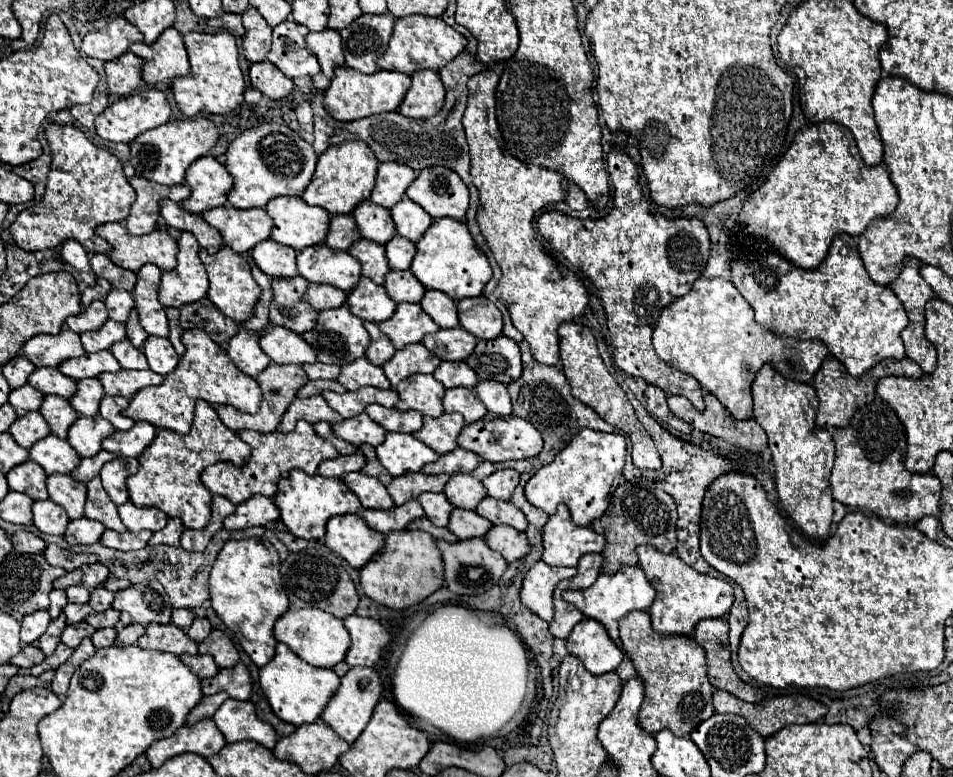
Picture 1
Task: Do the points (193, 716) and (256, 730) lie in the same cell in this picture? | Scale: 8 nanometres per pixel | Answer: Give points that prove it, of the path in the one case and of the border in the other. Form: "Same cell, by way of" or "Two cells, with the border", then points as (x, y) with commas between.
Two cells, with the border (213, 718), (214, 713), (216, 713), (216, 711), (218, 711), (218, 709), (222, 706), (222, 703), (224, 703), (224, 701), (227, 701), (229, 698)

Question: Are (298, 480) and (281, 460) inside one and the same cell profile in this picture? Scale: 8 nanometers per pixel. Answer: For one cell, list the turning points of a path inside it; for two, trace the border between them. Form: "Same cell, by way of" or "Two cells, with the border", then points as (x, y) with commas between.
Two cells, with the border (273, 498), (277, 493), (279, 478), (286, 476), (292, 469), (302, 470), (308, 475), (317, 474)

